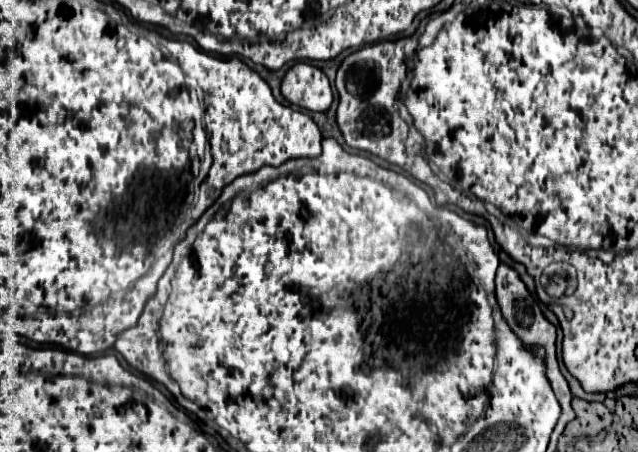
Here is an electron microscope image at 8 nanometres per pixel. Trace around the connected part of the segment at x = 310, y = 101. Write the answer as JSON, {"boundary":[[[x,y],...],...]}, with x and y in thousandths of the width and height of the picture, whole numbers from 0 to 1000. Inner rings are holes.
{"boundary":[[[462,139],[440,179],[440,210],[475,241],[484,246],[513,246],[522,206],[509,162],[481,139]]]}

